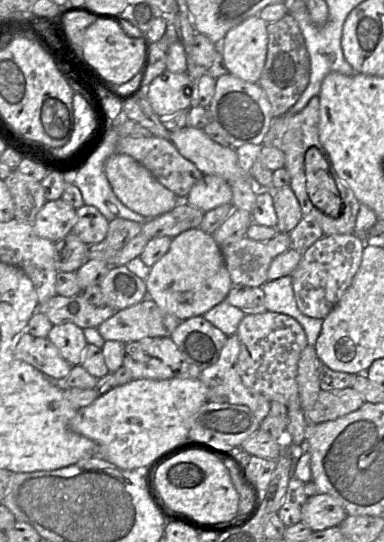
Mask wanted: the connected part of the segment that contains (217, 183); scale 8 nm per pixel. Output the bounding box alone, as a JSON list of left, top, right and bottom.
[186,175,232,213]

